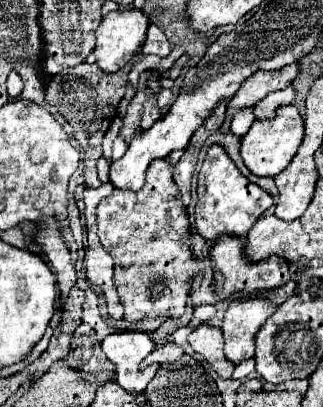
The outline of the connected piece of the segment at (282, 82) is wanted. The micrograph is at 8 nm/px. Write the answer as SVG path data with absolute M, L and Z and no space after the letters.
M293 62L281 70L275 70L275 72L255 72L249 76L249 80L245 80L239 88L239 92L229 100L229 110L227 110L227 116L225 116L225 124L223 124L223 130L229 128L229 122L231 122L231 116L237 108L243 108L243 106L255 106L259 100L263 100L269 92L275 92L275 90L283 90L287 88L297 76L299 76L299 64Z

